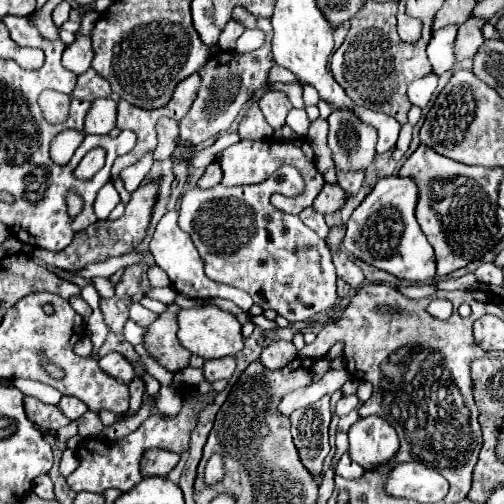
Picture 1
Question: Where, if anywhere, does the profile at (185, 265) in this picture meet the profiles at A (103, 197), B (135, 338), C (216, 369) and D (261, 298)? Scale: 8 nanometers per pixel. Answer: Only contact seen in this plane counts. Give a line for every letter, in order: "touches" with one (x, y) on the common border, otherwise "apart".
A: apart
B: apart
C: apart
D: touches (203, 264)

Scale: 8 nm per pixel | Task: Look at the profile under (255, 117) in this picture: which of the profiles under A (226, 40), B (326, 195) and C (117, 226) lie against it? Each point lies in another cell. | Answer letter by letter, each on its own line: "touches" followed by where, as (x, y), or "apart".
A: apart
B: apart
C: apart

